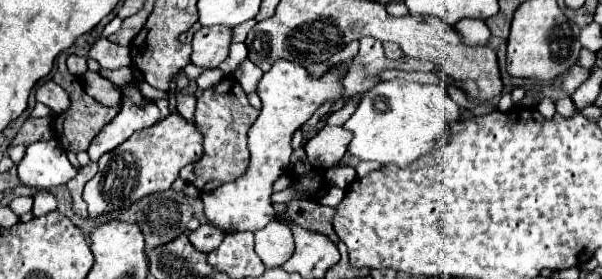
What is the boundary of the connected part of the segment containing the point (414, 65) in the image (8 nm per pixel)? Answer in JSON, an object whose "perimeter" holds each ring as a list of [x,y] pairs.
{"perimeter":[[[372,37],[360,39],[360,49],[352,59],[352,65],[343,81],[344,98],[334,103],[328,113],[341,109],[346,99],[357,95],[365,94],[372,87],[376,86],[380,80],[380,71],[384,69],[402,69],[402,71],[434,71],[438,65],[428,63],[428,61],[418,61],[410,57],[402,57],[398,61],[390,61],[384,57],[382,43]]]}

